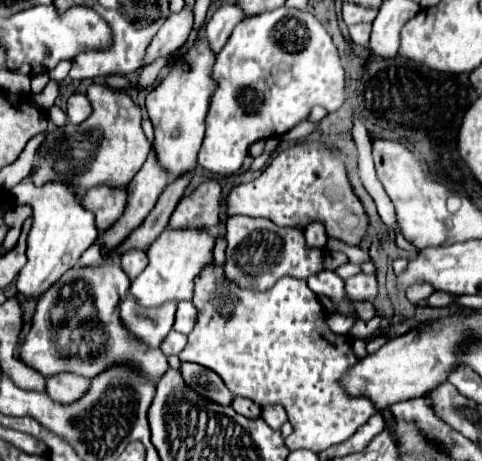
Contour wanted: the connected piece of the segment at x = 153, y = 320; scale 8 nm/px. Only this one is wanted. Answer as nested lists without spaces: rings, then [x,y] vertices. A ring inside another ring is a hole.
[[[129,296],[121,302],[119,314],[123,326],[139,340],[143,340],[151,348],[159,348],[163,338],[171,332],[173,328],[173,318],[175,318],[175,308],[177,304],[165,304],[163,308],[157,310],[145,310],[135,304]]]

